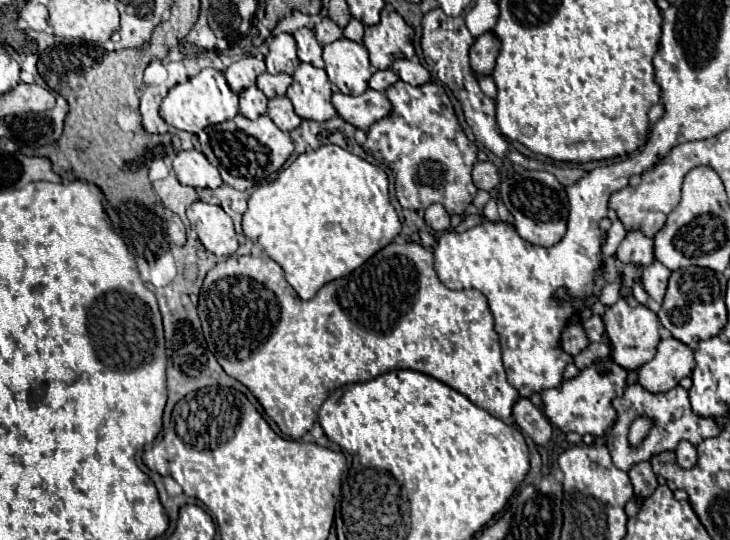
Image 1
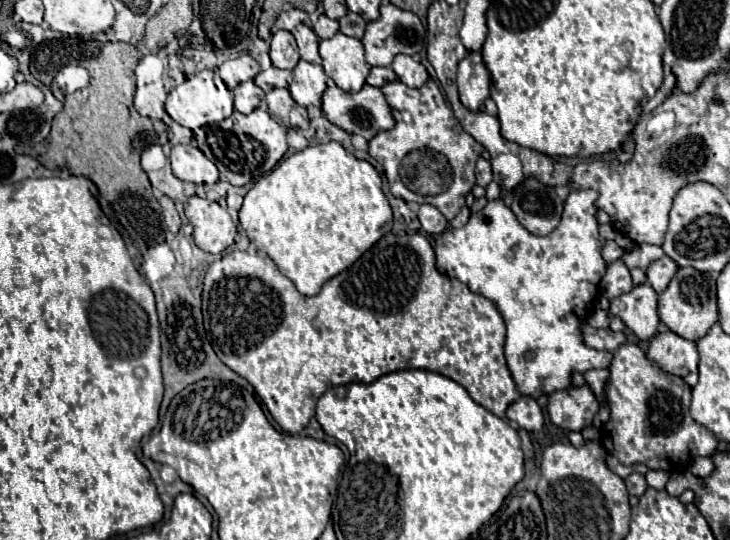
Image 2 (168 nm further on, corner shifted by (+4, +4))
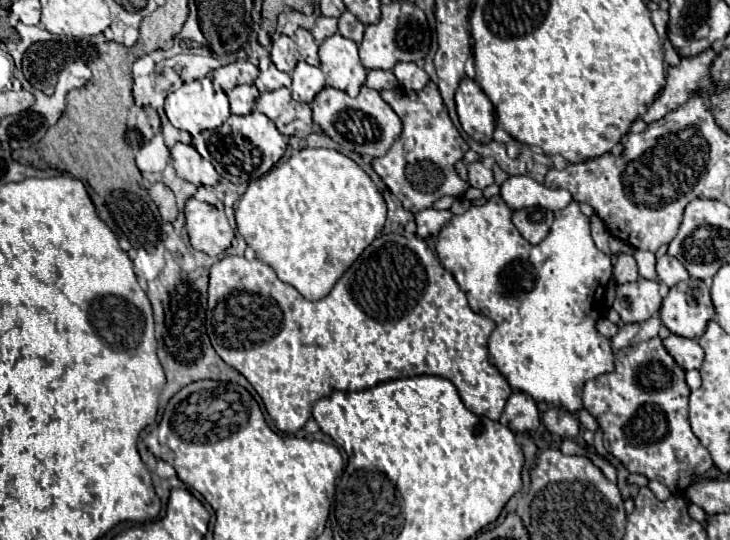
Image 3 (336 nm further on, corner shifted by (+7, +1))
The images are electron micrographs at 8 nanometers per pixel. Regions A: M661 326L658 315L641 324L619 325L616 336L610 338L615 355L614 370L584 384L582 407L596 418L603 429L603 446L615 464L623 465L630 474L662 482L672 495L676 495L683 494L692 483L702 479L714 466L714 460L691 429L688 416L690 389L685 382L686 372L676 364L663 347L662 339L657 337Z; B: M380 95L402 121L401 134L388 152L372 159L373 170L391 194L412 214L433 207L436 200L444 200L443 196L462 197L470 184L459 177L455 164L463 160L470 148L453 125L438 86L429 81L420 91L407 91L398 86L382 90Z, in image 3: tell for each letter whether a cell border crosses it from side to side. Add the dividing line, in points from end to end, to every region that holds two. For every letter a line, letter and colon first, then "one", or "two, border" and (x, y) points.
A: two, border (656, 337), (623, 347), (616, 355)
B: one

